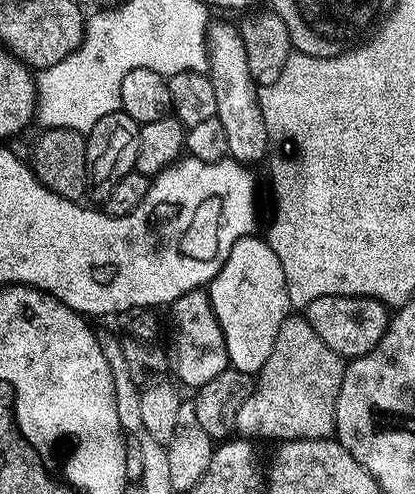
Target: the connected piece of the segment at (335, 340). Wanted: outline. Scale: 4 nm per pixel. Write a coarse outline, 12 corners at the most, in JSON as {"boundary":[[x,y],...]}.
{"boundary":[[323,292],[312,331],[343,359],[368,355],[391,310],[375,297]]}

